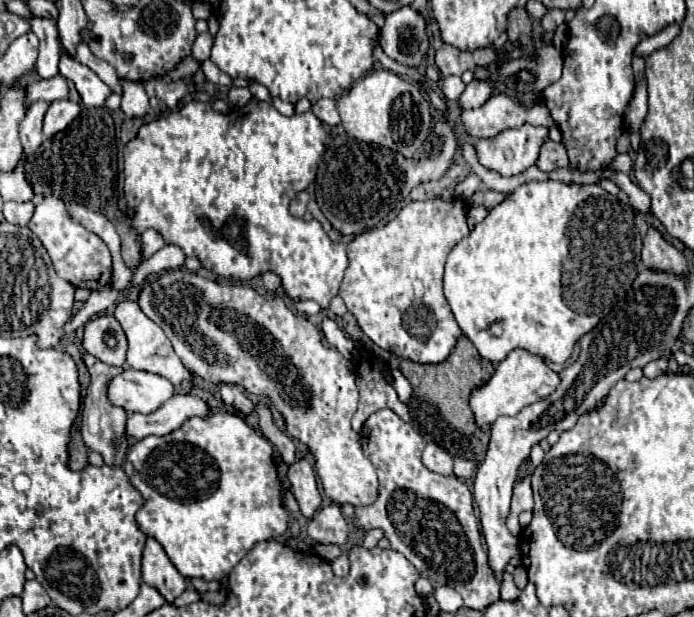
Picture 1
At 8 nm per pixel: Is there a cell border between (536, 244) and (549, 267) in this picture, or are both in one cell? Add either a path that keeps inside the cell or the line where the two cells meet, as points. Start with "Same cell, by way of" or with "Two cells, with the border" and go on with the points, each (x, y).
Same cell, by way of (542, 256)

